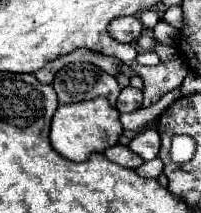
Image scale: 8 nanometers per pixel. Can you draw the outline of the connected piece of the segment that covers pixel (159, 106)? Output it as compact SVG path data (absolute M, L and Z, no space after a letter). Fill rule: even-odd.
M173 89L169 91L167 95L163 95L155 105L151 107L145 107L145 109L137 109L133 113L121 113L121 125L129 131L139 131L143 127L147 127L151 121L155 121L175 99L181 97L181 91L179 89Z

